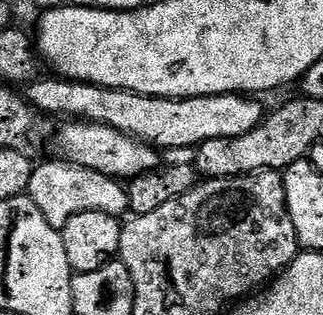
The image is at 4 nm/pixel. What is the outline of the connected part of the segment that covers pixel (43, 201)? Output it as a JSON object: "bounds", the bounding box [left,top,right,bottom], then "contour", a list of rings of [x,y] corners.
{"bounds":[28,159,129,231],"contour":[[[64,159],[45,161],[34,168],[28,196],[43,211],[43,219],[59,231],[75,215],[83,211],[99,211],[121,219],[129,213],[129,190],[118,178],[108,177],[87,167],[72,165]]]}

